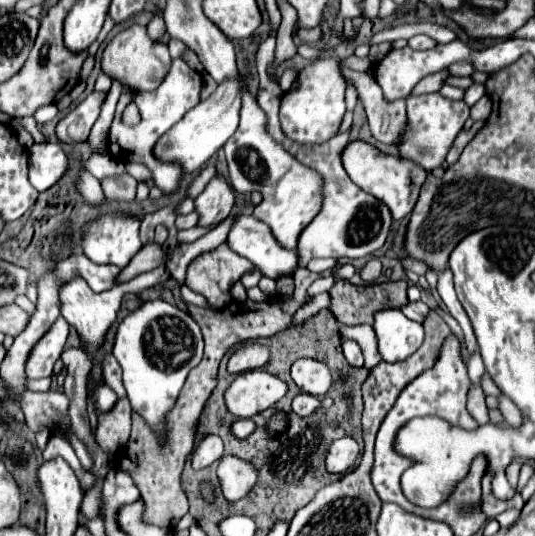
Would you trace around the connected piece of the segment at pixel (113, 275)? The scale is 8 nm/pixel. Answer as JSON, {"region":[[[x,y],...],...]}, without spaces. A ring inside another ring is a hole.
{"region":[[[73,254],[71,258],[67,258],[67,262],[59,262],[59,266],[55,266],[55,272],[71,274],[71,266],[79,266],[79,274],[83,274],[87,284],[95,292],[103,292],[117,286],[117,276],[121,272],[121,268],[115,264],[95,264],[83,254]]]}

